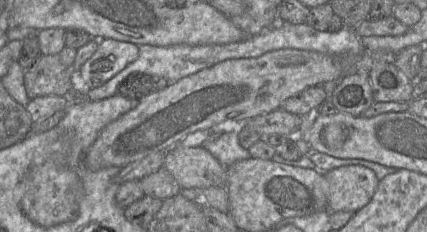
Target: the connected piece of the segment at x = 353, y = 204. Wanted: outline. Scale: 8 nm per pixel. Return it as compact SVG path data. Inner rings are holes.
M348 165L324 173L329 212L355 213L373 198L379 184L375 172L361 165Z

